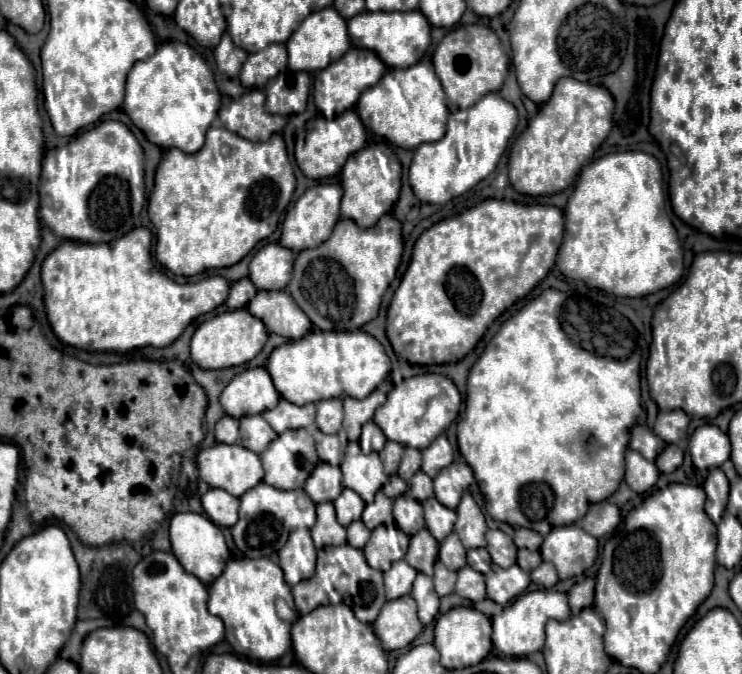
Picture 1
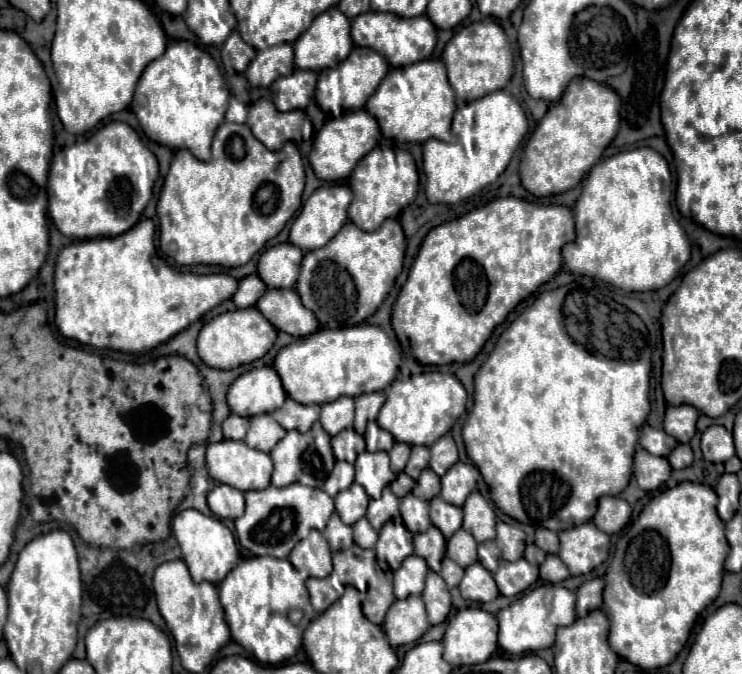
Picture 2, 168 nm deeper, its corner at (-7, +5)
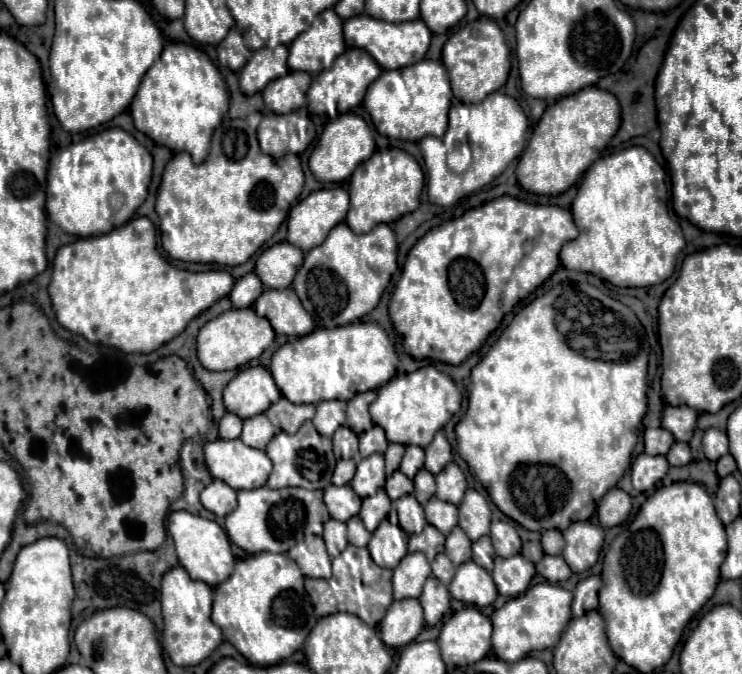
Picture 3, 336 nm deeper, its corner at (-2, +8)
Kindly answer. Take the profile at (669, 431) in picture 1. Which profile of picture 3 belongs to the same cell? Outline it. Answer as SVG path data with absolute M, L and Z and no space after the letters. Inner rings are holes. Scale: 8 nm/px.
M666 406L664 416L662 416L662 428L670 430L676 440L680 442L690 442L694 428L696 428L698 412L692 410L690 406Z

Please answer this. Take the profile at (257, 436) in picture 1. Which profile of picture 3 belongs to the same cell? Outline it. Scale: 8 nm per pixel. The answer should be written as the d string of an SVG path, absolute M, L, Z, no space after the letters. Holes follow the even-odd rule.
M258 414L256 418L244 420L244 430L240 434L240 440L244 444L252 446L252 448L264 450L276 432L278 430L276 430L276 426L272 426L268 416L266 414Z

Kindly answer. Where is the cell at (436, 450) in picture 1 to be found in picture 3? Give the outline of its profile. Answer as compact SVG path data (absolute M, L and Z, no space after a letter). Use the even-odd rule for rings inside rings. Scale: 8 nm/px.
M438 432L432 444L426 448L426 470L432 474L438 474L450 460L452 460L452 448L444 432Z

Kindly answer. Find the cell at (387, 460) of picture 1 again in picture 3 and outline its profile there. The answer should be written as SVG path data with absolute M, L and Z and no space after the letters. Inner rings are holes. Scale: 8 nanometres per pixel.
M390 444L388 446L388 450L384 452L384 458L386 458L386 474L388 476L398 470L398 466L402 462L402 456L404 456L404 446L402 444Z

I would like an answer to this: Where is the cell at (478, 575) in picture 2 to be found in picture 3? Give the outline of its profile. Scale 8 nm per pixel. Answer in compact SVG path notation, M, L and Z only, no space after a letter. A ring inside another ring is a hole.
M468 560L458 566L456 576L450 584L450 594L456 600L484 608L496 600L498 590L496 590L492 576L484 568Z

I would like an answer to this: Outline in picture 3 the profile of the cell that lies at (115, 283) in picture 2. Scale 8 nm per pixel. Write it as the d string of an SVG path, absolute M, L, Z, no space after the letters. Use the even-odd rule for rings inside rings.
M132 218L124 226L96 236L80 238L56 252L50 278L50 298L58 322L94 344L104 344L126 354L150 354L184 332L188 322L230 294L234 278L226 270L188 272L166 262L156 248L156 228L148 218Z

